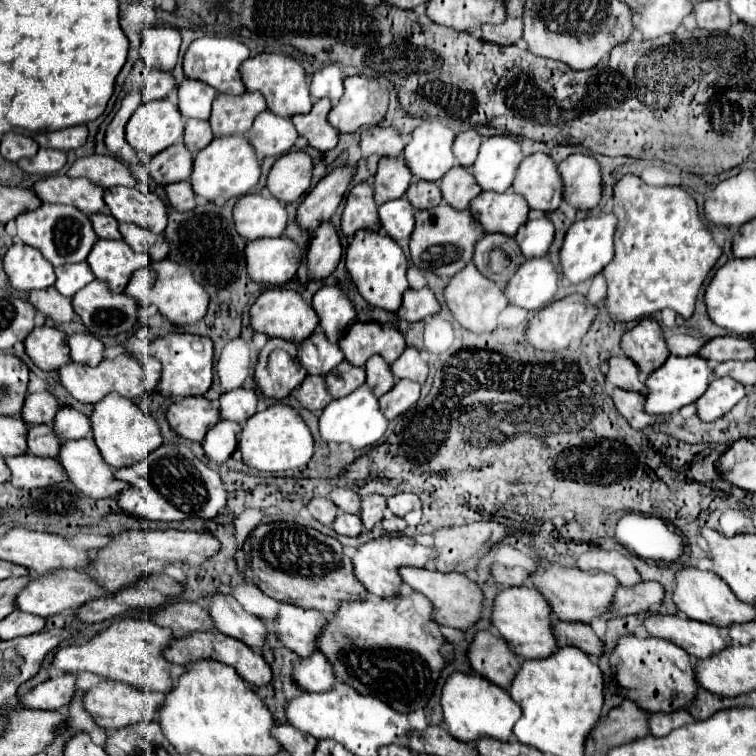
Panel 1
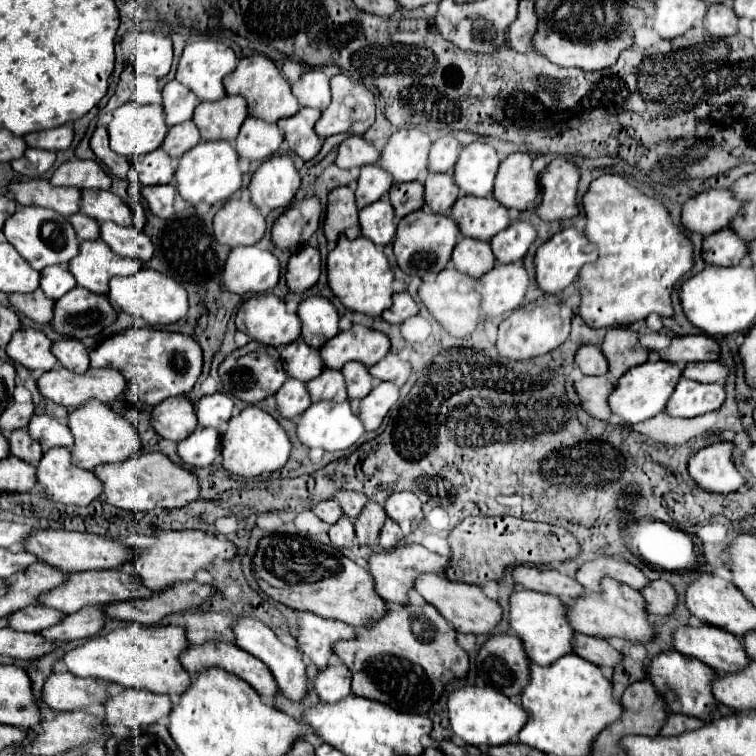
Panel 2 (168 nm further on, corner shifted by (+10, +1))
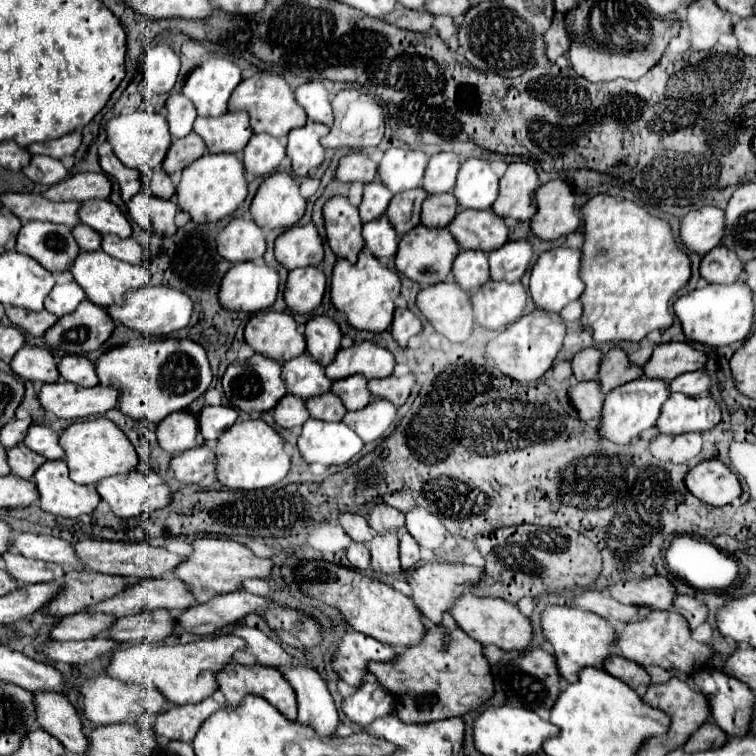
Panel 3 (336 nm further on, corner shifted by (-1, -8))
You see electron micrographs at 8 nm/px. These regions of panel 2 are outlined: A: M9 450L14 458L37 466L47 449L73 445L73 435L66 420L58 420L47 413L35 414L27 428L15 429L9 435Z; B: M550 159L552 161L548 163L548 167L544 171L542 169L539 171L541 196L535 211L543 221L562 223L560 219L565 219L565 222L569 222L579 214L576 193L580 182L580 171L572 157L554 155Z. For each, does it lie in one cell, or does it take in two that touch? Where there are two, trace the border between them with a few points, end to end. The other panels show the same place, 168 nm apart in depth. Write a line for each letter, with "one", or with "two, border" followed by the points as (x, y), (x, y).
A: two, border (27, 428), (27, 432), (43, 451)
B: one

